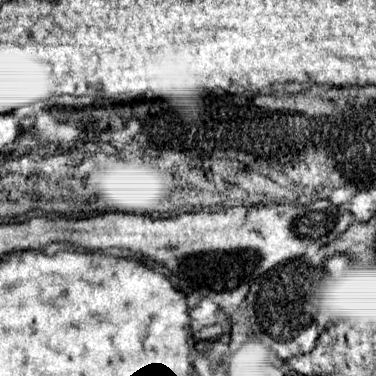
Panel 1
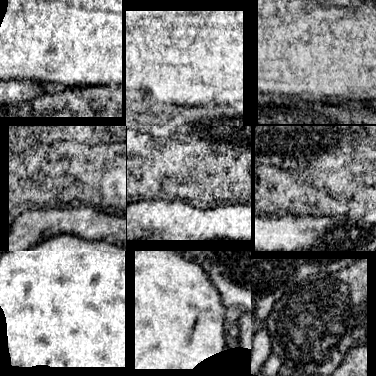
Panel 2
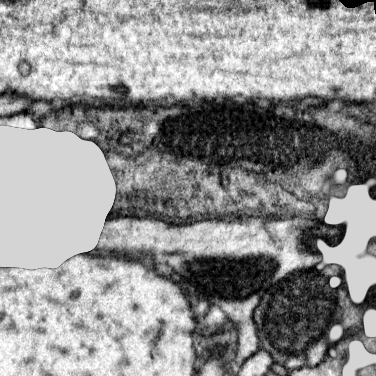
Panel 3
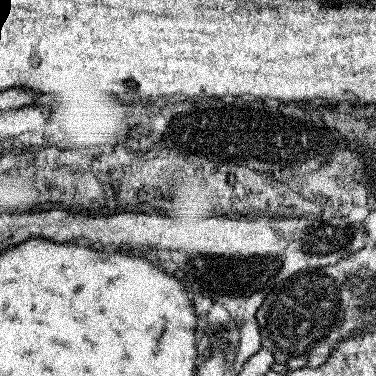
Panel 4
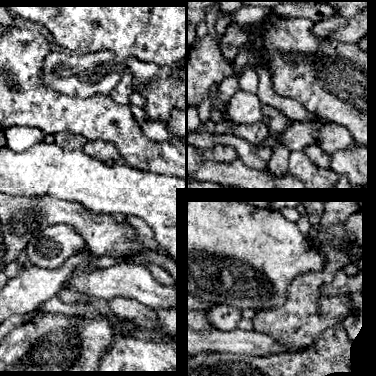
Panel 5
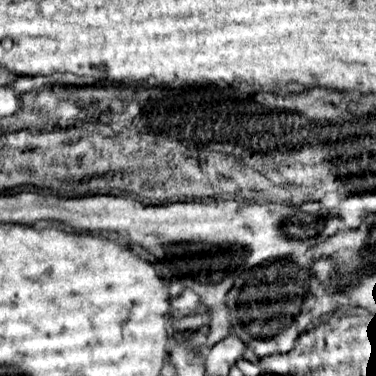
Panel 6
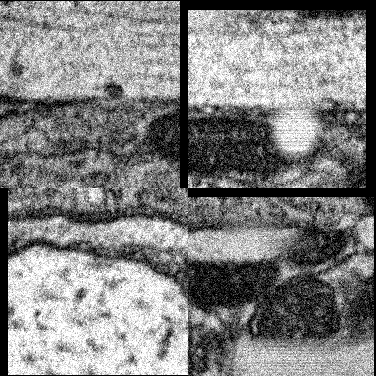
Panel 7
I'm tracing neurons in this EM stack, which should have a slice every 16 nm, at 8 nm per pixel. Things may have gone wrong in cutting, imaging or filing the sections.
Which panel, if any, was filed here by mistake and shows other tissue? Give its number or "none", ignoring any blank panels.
5

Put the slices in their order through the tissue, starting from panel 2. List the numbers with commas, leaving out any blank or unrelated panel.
2, 7, 4, 3, 6, 1

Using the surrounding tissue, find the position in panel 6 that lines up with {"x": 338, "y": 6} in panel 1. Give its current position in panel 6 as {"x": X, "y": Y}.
{"x": 348, "y": 10}

